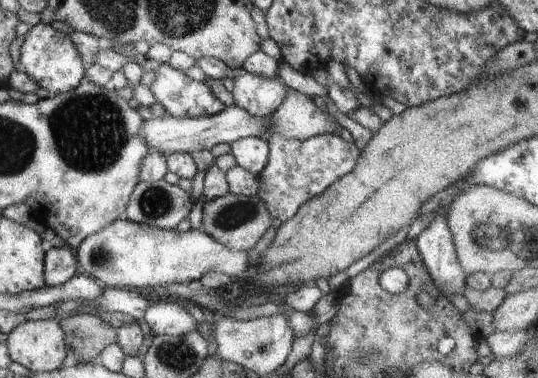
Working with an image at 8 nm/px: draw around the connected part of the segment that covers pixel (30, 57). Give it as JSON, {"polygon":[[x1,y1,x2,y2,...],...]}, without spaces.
{"polygon":[[46,22,31,26,21,46,19,62,22,71,34,78,39,87,48,89,54,95,74,90,86,77,87,65,83,63,82,55,71,36,54,29,52,24]]}

